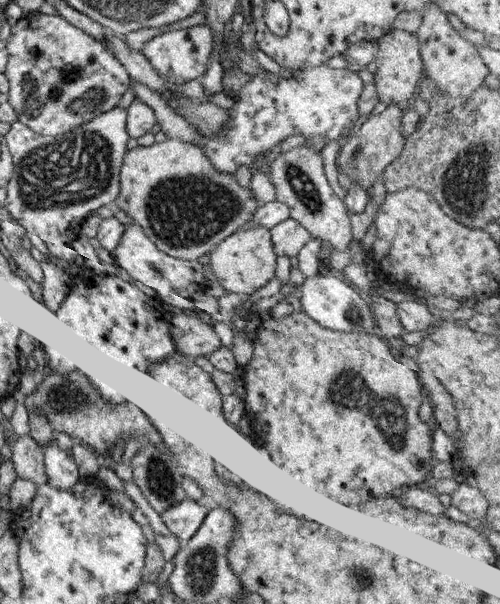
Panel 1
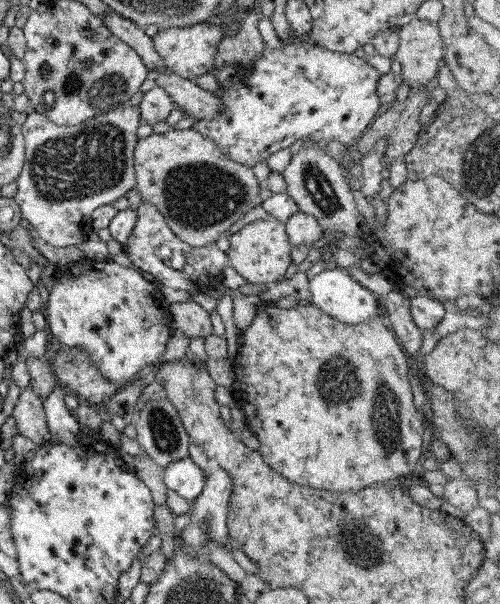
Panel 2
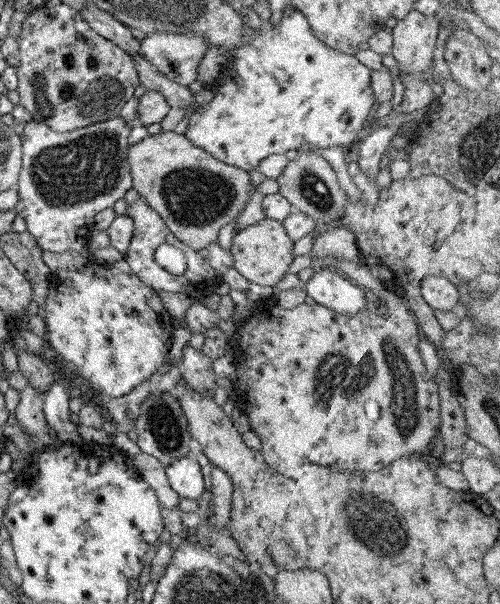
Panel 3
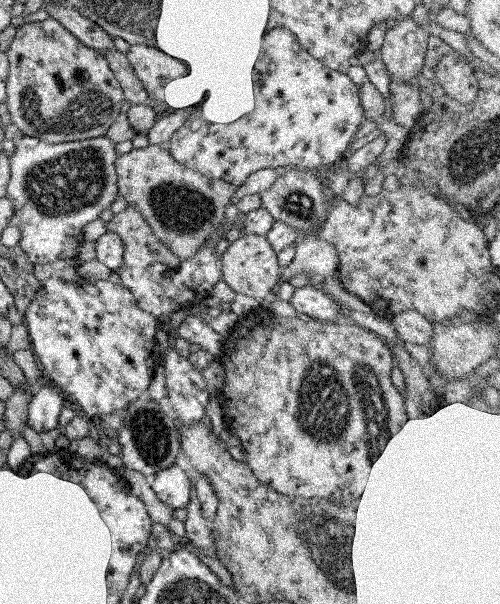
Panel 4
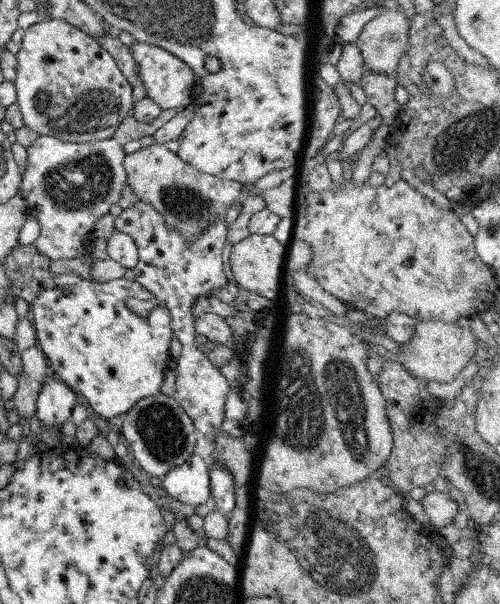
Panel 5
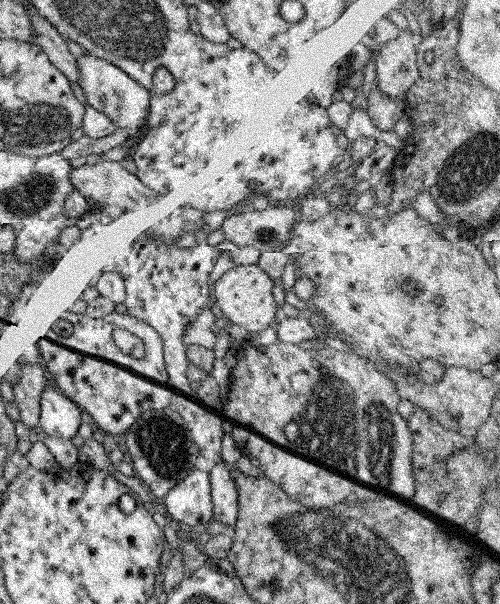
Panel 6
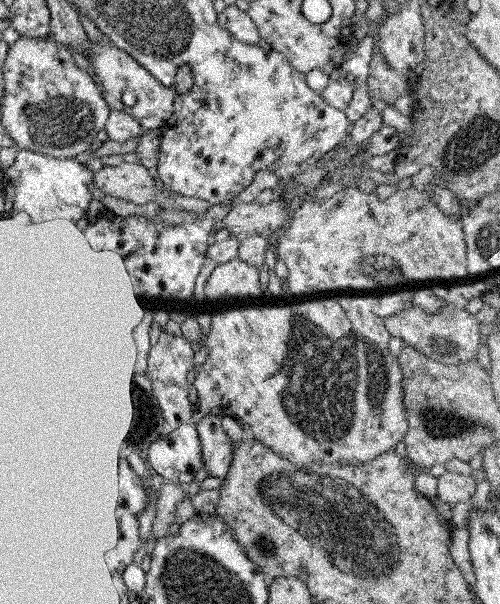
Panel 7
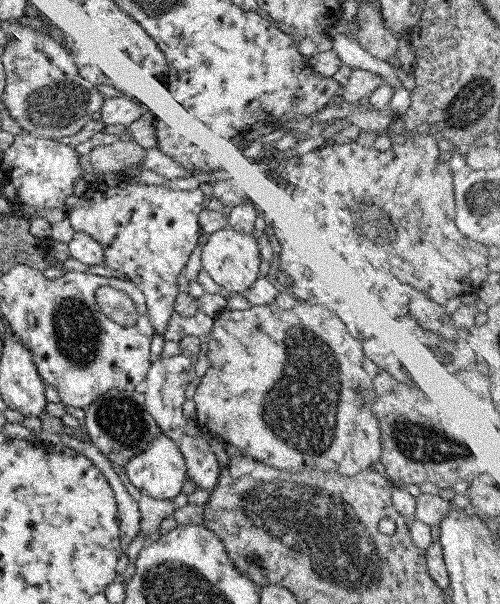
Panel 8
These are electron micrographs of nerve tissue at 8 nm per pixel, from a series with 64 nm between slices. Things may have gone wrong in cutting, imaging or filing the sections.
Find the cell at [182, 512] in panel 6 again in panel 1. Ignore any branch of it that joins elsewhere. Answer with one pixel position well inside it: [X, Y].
[182, 520]

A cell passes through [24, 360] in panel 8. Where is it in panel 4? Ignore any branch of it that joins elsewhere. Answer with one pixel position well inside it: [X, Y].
[43, 408]

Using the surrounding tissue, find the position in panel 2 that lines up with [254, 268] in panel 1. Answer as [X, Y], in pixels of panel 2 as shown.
[268, 261]

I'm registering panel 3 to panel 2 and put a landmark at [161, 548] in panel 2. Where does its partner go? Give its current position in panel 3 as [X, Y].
[168, 553]

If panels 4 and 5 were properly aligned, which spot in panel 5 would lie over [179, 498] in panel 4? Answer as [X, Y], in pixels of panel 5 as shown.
[198, 499]

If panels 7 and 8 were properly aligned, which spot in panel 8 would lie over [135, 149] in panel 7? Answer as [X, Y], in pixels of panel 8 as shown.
[133, 130]

